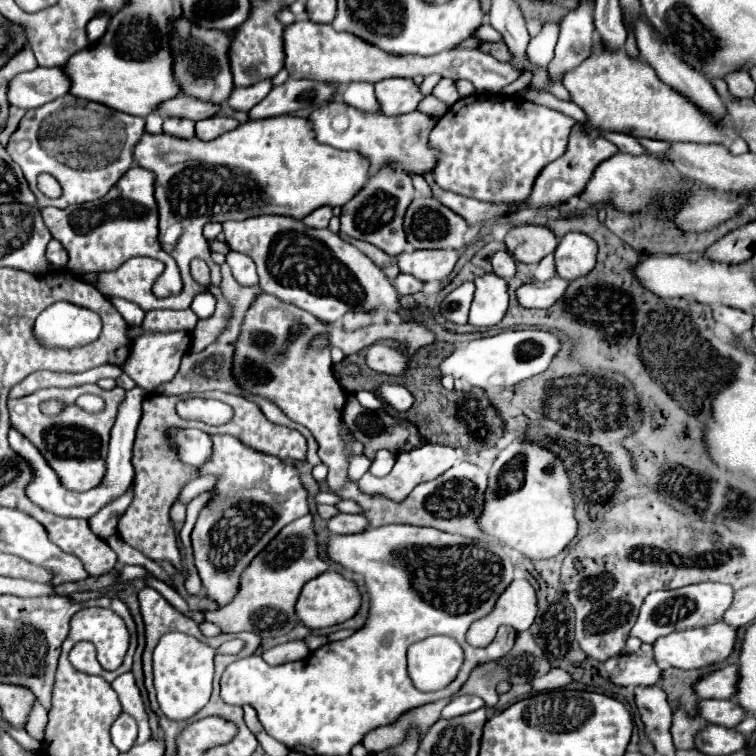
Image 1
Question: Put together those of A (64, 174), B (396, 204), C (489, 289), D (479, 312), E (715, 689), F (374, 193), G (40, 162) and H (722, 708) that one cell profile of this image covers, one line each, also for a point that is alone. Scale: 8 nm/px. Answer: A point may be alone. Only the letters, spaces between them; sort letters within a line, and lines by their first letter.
A G
B F
C D
E
H

